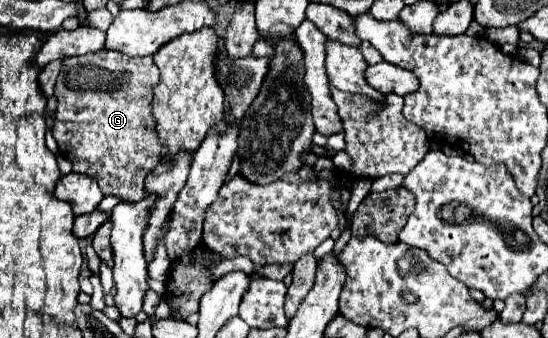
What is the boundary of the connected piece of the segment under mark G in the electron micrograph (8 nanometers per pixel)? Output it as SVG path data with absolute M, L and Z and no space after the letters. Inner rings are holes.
M103 48L103 50L93 52L93 54L83 54L83 56L75 56L75 58L65 58L65 66L63 66L61 74L59 74L59 84L55 86L55 96L57 96L59 104L57 104L57 116L55 116L53 136L55 136L57 144L59 144L61 154L73 164L73 172L81 172L81 174L87 174L87 176L95 178L97 184L99 184L99 188L103 190L103 196L117 196L121 202L139 202L141 198L147 196L145 178L147 178L149 172L167 156L167 146L161 144L159 134L157 134L157 130L155 130L157 122L155 122L155 118L153 118L153 88L157 86L157 82L159 82L159 70L157 70L157 66L155 66L155 62L153 62L153 56L131 58L131 56L123 54L123 52L113 52L113 50L105 50L105 48ZM131 76L135 78L137 84L141 84L143 92L137 92L137 94L133 94L133 92L127 94L127 92L125 92L127 84L125 84L123 80L129 80Z

